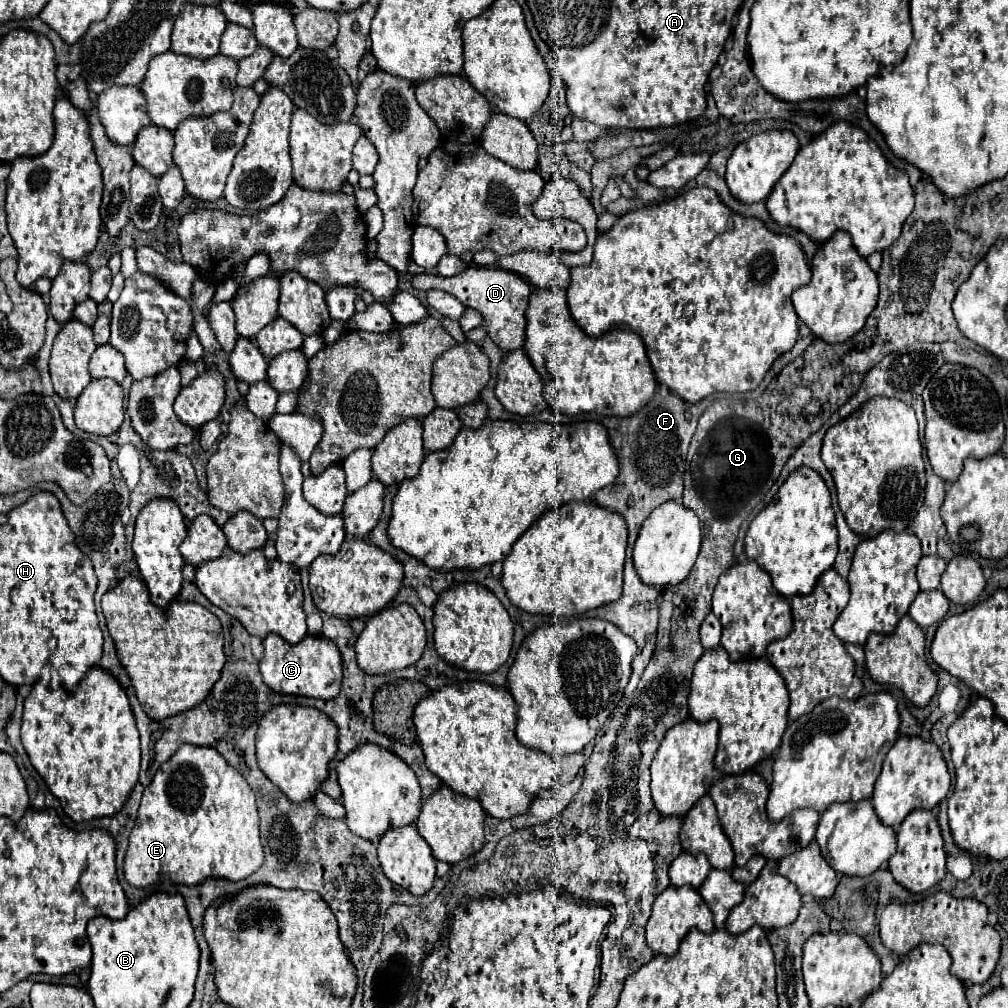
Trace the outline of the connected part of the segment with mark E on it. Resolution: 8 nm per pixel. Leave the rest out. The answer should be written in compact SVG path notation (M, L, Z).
M183 744L153 776L151 784L145 788L143 792L143 800L141 800L141 808L135 820L135 826L129 834L129 848L125 854L125 862L123 862L123 874L125 880L135 886L135 888L147 888L153 886L155 882L161 880L171 880L173 884L185 884L185 886L199 886L203 880L207 878L225 878L231 882L243 880L245 876L253 874L255 870L259 870L263 864L263 846L259 842L259 818L257 818L257 804L255 804L255 794L251 790L251 786L247 784L247 780L239 774L239 770L235 770L233 766L229 766L225 762L225 758L221 758L221 754L217 754L213 748L203 748L203 746L189 746Z

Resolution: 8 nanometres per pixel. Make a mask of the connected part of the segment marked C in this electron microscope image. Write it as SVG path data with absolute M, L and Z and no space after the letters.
M277 634L263 640L265 654L259 662L265 684L277 694L307 696L307 698L335 698L341 690L341 654L335 642L321 636L307 636L299 644L289 644Z

